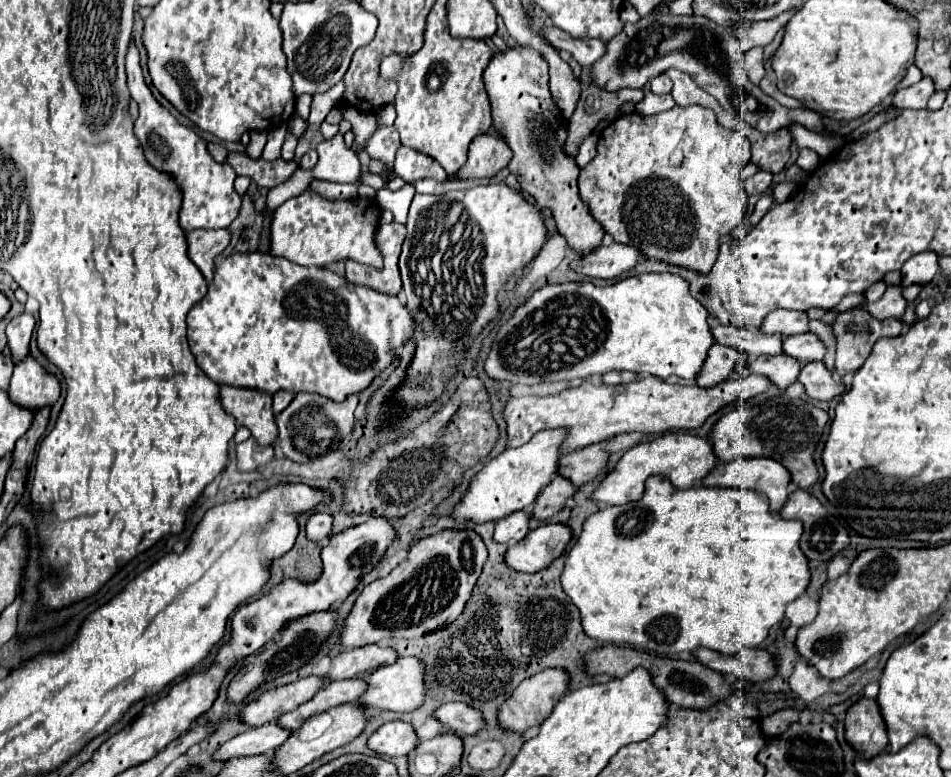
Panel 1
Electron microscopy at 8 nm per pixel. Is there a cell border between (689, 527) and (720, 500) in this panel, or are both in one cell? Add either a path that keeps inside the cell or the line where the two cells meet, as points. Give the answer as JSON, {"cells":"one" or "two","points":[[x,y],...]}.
{"cells":"one","points":[[688,523]]}

